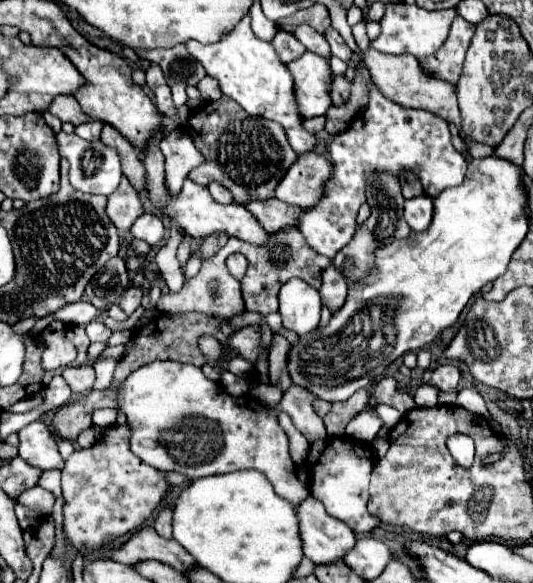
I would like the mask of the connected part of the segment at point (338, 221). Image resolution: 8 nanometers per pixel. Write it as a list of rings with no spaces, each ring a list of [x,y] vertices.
[[[371,86],[365,112],[355,116],[345,132],[333,136],[329,152],[333,164],[331,178],[325,182],[319,202],[305,208],[297,222],[307,244],[327,258],[333,258],[353,238],[359,206],[367,202],[367,176],[373,172],[389,172],[391,176],[413,172],[421,180],[425,194],[431,198],[445,188],[461,184],[467,174],[467,160],[453,148],[449,124],[445,120],[425,110],[399,106],[379,94],[375,86]]]

